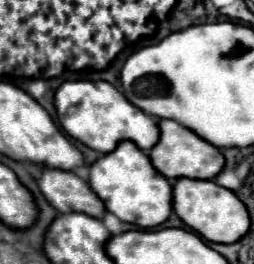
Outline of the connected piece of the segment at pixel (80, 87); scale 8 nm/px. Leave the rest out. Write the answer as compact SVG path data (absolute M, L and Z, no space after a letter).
M64 81L54 95L54 107L62 129L76 141L100 153L114 151L116 145L124 139L136 143L142 151L148 153L160 135L156 121L128 103L128 99L106 81Z

